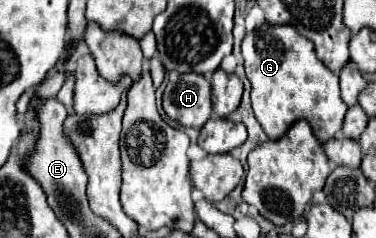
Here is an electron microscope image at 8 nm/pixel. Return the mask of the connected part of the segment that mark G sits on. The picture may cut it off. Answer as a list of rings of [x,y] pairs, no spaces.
[[[264,21],[258,29],[244,35],[242,55],[244,55],[246,77],[252,83],[252,109],[254,109],[256,119],[260,121],[262,129],[266,131],[268,139],[278,139],[298,119],[308,119],[308,123],[310,123],[310,127],[312,127],[312,131],[320,143],[328,141],[330,137],[334,137],[340,131],[340,125],[344,121],[344,113],[348,107],[340,99],[338,75],[332,73],[326,65],[322,65],[322,61],[314,53],[312,41],[302,37],[296,31],[296,27],[292,27],[292,25],[270,25]]]

